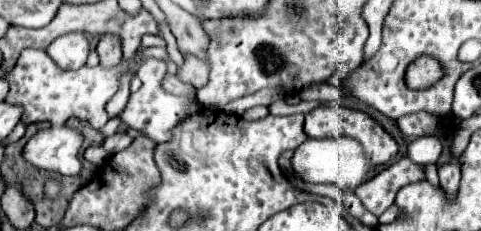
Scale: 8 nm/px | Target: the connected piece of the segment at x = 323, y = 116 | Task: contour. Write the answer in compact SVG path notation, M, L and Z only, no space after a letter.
M320 105L306 115L304 131L308 137L314 137L314 139L318 139L318 137L352 137L352 139L360 141L360 145L364 147L366 157L372 165L388 163L398 153L398 143L392 139L392 135L388 131L384 131L384 127L376 119L372 119L370 115L366 115L358 109L342 109L342 107Z

